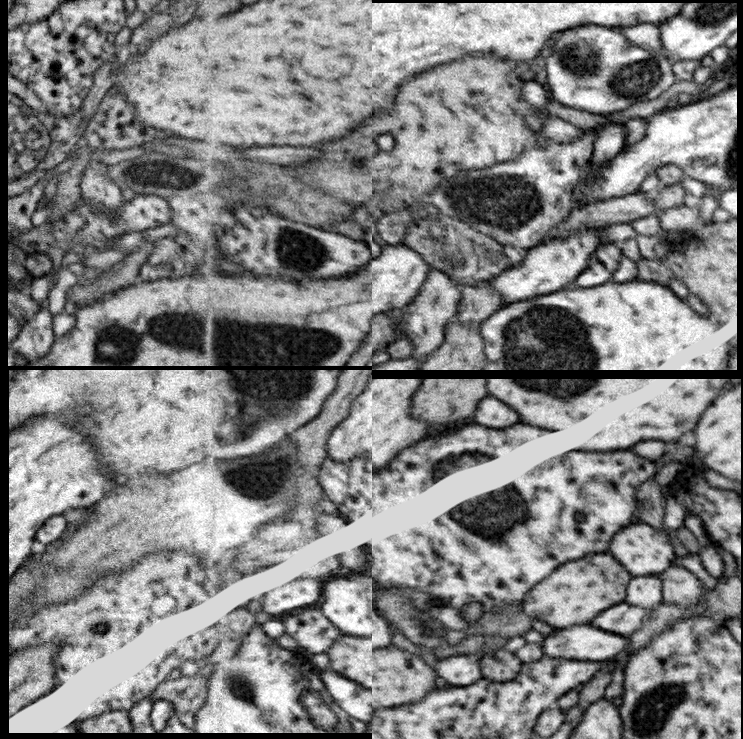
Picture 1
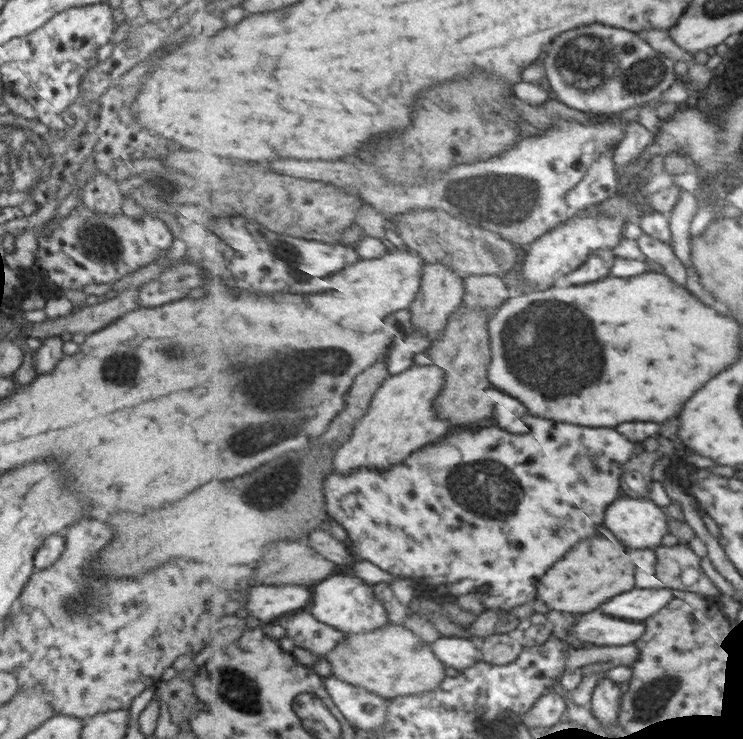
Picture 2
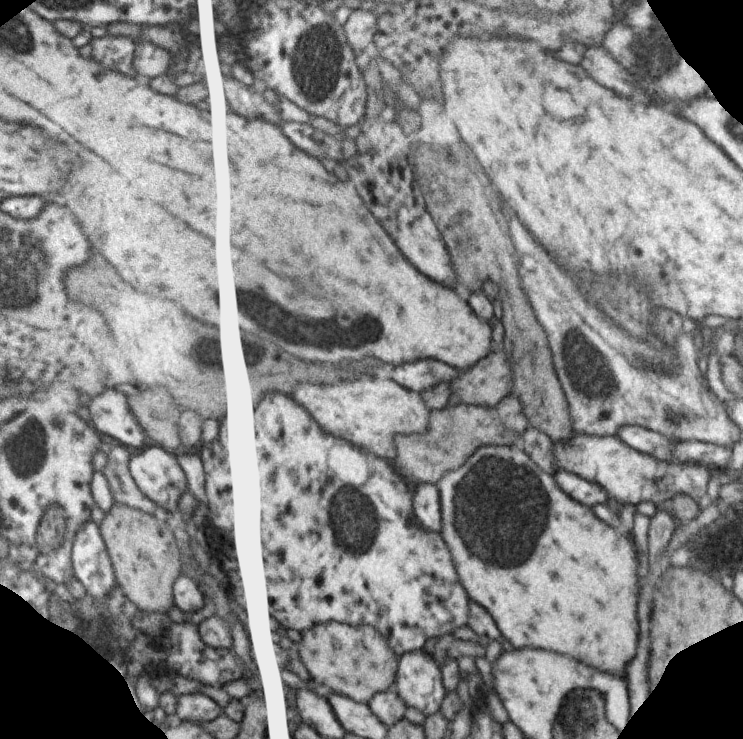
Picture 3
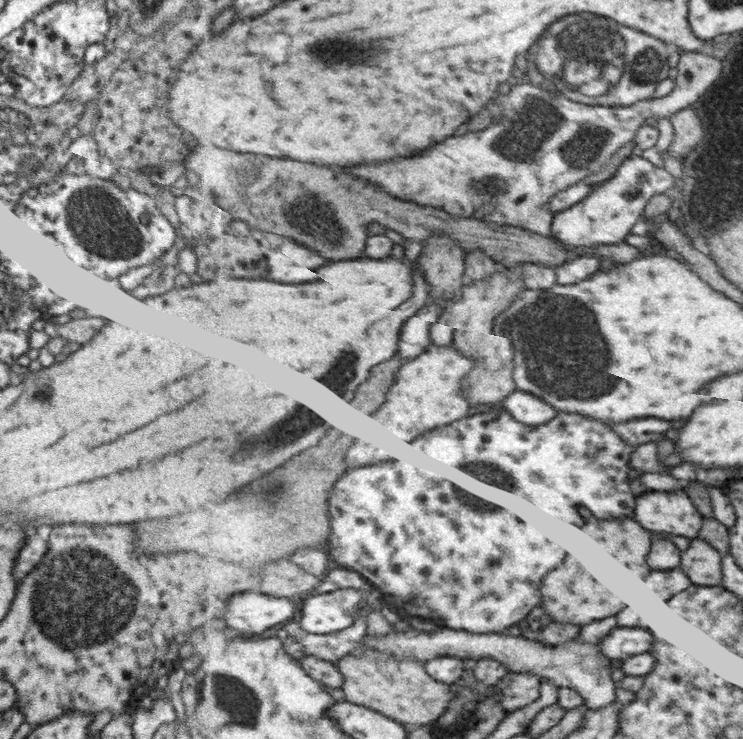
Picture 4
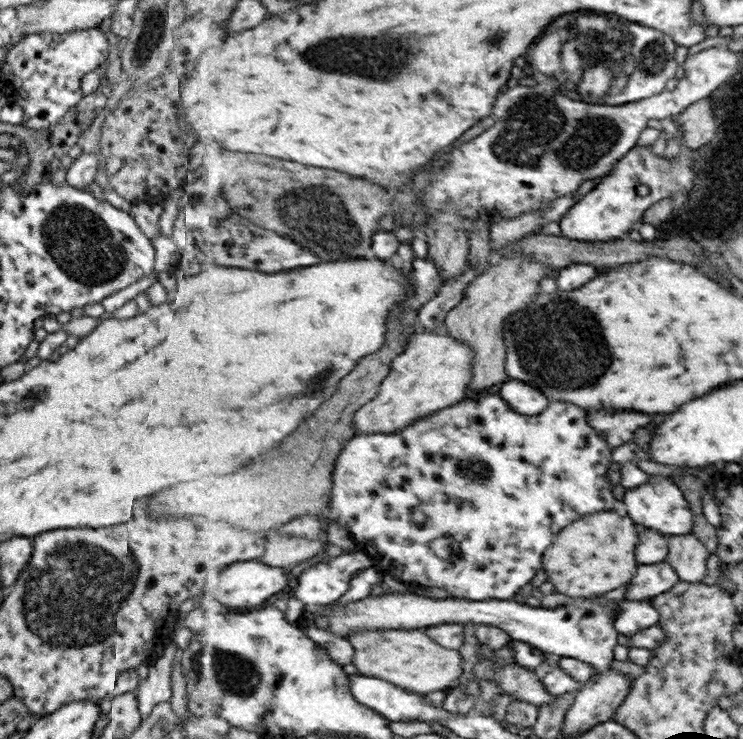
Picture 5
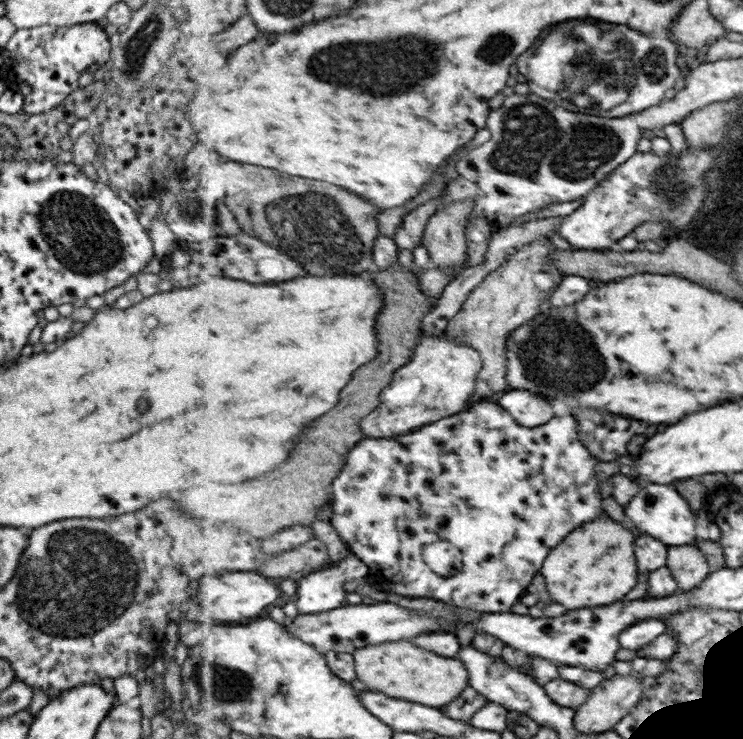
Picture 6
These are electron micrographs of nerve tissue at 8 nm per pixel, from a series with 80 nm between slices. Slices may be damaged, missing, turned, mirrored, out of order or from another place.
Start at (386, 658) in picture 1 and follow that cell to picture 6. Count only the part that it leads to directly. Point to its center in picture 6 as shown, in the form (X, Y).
(403, 671)

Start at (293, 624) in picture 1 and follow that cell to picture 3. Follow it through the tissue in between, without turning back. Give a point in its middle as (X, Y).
(117, 475)

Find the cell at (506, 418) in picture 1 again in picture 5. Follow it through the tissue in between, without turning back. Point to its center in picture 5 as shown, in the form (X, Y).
(527, 400)

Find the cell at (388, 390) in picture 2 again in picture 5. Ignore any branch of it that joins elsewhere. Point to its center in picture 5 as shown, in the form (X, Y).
(436, 371)

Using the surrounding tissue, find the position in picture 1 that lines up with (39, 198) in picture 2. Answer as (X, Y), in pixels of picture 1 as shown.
(32, 174)

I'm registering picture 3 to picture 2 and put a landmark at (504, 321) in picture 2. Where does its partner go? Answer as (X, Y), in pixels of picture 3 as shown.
(493, 455)

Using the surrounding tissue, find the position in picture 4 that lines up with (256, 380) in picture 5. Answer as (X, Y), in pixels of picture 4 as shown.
(256, 407)

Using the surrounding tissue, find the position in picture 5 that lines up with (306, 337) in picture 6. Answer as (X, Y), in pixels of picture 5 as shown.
(307, 326)

